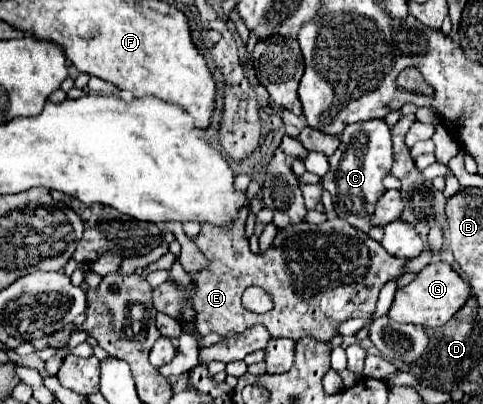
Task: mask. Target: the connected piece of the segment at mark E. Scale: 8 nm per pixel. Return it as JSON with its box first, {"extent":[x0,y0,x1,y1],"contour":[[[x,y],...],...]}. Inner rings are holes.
{"extent":[154,208,408,340],"contour":[[[242,208],[230,230],[214,228],[210,224],[202,226],[194,242],[200,248],[200,252],[208,258],[210,262],[208,268],[198,274],[192,274],[196,282],[194,290],[184,292],[172,282],[164,282],[158,288],[154,288],[154,308],[158,312],[178,318],[182,310],[182,302],[186,300],[186,296],[190,296],[196,308],[196,330],[202,336],[210,332],[228,336],[230,332],[236,334],[236,332],[244,332],[254,324],[264,324],[274,338],[300,340],[310,336],[316,340],[330,340],[336,336],[334,332],[336,324],[352,318],[354,312],[358,312],[364,304],[366,304],[366,316],[362,318],[370,322],[382,286],[390,280],[400,278],[406,272],[408,260],[392,258],[380,246],[380,242],[372,240],[368,234],[356,230],[354,226],[348,226],[348,222],[340,218],[326,220],[324,224],[318,226],[308,222],[288,226],[278,232],[274,246],[272,250],[268,250],[268,254],[264,256],[262,252],[252,254],[245,232],[248,215],[249,209]],[[318,236],[326,236],[324,238],[326,256],[322,254],[322,244],[320,244],[322,238]],[[248,286],[264,288],[274,300],[274,310],[270,310],[268,314],[252,314],[244,310],[240,304],[240,296]]]}

